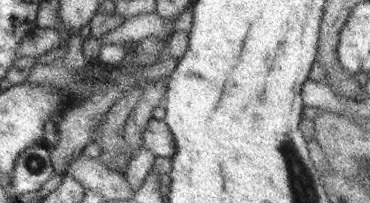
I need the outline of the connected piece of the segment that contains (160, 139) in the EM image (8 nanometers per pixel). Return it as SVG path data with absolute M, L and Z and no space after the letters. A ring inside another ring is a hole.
M150 119L143 134L143 146L148 147L156 157L172 159L177 154L177 142L170 130L170 127L164 120Z

